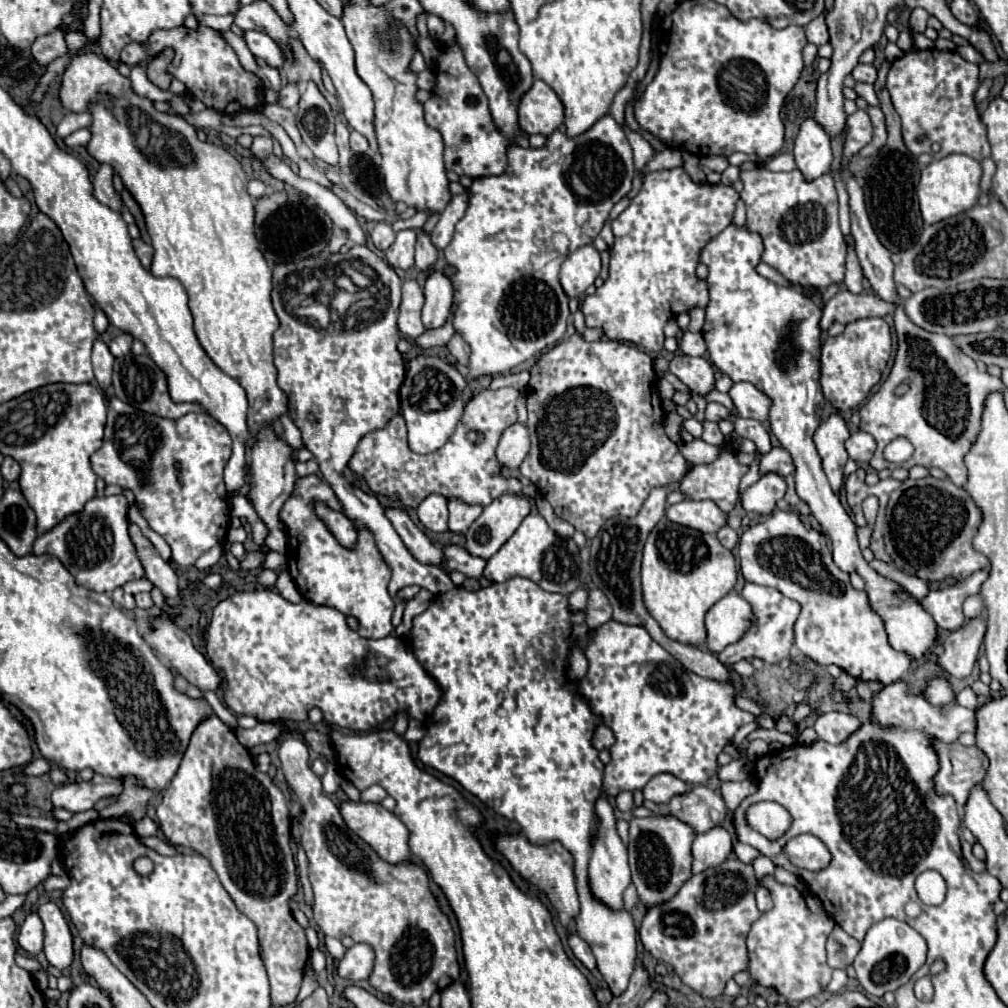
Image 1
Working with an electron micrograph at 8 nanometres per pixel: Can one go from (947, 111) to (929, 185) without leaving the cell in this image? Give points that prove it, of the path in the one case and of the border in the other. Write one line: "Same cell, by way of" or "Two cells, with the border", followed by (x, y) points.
Two cells, with the border (931, 159), (939, 160), (943, 157), (947, 157), (947, 155), (963, 154), (969, 155), (969, 157), (973, 157), (973, 159), (976, 159), (980, 162)

